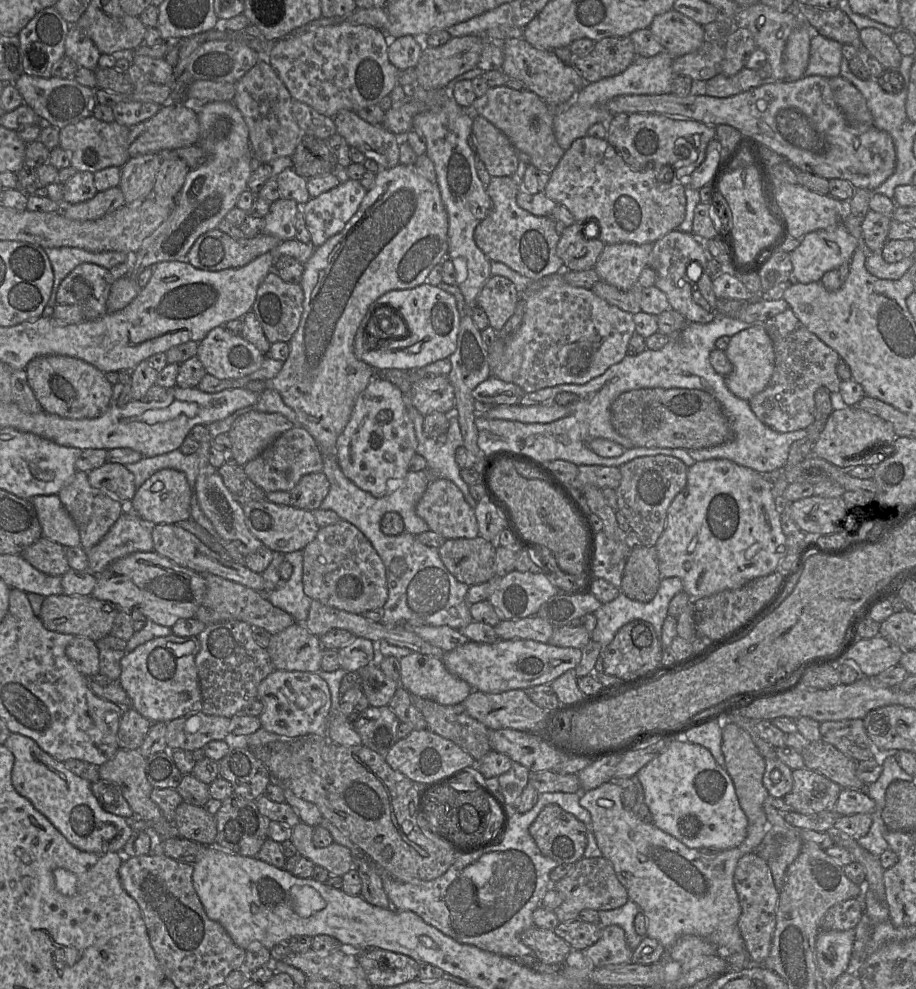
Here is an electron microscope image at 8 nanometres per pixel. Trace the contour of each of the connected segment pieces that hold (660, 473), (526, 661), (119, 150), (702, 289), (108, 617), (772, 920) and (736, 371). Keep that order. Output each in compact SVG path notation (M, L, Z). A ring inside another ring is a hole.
M657 455L635 458L623 464L619 469L622 478L616 489L618 511L624 515L631 530L637 534L642 545L655 546L664 531L669 506L687 485L688 467L676 457Z
M530 639L497 640L495 643L467 643L444 653L442 661L454 676L467 682L473 690L500 693L513 689L550 684L581 661L578 648L558 647Z
M86 117L69 124L59 132L59 146L70 154L70 163L77 171L96 172L110 166L122 167L130 158L128 136L130 128L115 121L103 122Z
M673 230L652 244L650 265L656 273L655 286L664 292L668 298L670 308L682 314L687 322L707 324L718 314L717 298L712 288L712 279L706 273L708 259L700 241L691 233ZM695 262L702 268L702 275L698 282L686 279L687 266Z
M65 594L46 596L43 600L40 619L43 626L53 632L87 637L95 642L110 634L119 607L106 600L99 600L92 595L69 596Z
M756 852L748 853L740 858L734 872L733 882L741 906L738 925L744 940L745 951L752 964L765 966L776 925L779 891L767 862Z
M764 323L751 324L751 327L730 337L730 342L724 351L733 366L732 372L724 376L725 383L736 397L747 401L767 387L775 369L774 347Z

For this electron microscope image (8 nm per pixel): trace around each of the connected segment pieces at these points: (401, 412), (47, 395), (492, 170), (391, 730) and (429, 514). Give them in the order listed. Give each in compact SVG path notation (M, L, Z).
M374 377L357 397L351 418L337 440L337 461L344 475L356 486L381 498L407 475L417 446L404 394L390 381Z
M60 355L40 356L28 363L28 365L25 368L25 372L27 375L29 386L34 392L34 395L37 401L41 405L42 411L46 413L54 414L62 418L68 418L68 419L91 419L91 418L96 418L102 415L111 406L111 395L112 395L113 385L107 381L105 374L103 372L101 372L99 369L97 369L93 365L81 359L69 357L69 356L60 356Z
M474 116L472 134L475 138L475 154L491 177L515 176L519 153L498 128L487 119Z
M389 706L372 707L358 713L354 730L359 734L362 744L378 754L385 756L398 741L399 719Z
M435 478L428 484L416 506L416 514L427 523L431 531L447 540L471 539L479 535L474 509L467 503L460 489L448 479Z

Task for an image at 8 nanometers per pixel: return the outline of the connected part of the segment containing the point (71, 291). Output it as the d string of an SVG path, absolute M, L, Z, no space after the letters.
M81 263L60 283L56 302L78 306L84 320L98 319L108 313L107 299L114 280L107 268Z

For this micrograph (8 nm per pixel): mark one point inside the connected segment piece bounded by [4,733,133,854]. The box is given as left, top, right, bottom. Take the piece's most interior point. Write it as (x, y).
(66, 800)

